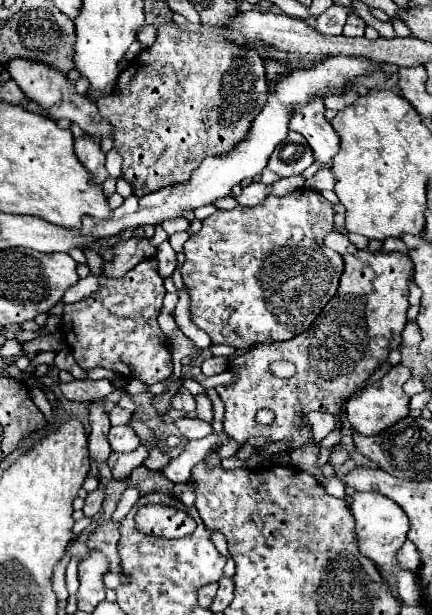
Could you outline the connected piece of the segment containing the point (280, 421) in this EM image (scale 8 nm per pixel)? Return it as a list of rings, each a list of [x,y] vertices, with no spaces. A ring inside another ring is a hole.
[[[359,249],[353,255],[343,255],[345,261],[345,271],[339,281],[337,295],[323,307],[321,315],[311,323],[311,327],[289,339],[289,341],[273,341],[273,343],[263,343],[263,345],[253,345],[249,351],[243,355],[235,357],[229,361],[229,369],[237,373],[237,383],[235,385],[219,385],[215,387],[223,405],[225,405],[225,419],[223,427],[229,437],[233,437],[237,443],[247,443],[253,437],[263,437],[263,439],[291,439],[293,447],[301,447],[309,441],[311,429],[303,427],[305,415],[311,411],[327,411],[327,413],[337,413],[339,411],[339,401],[341,395],[353,393],[357,387],[361,387],[369,375],[387,361],[387,355],[393,347],[401,345],[401,333],[407,323],[407,309],[409,309],[409,283],[413,277],[413,261],[409,255],[391,251],[367,251]],[[275,361],[289,361],[297,367],[295,375],[291,379],[273,379],[271,373],[271,363]],[[259,409],[271,409],[275,411],[275,423],[271,427],[263,427],[255,421],[255,411]]]

